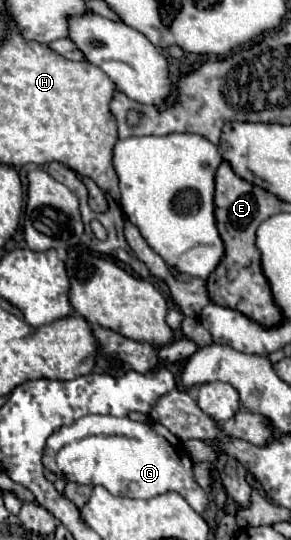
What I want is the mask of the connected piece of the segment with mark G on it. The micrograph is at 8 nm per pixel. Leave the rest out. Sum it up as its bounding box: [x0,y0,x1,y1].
[43,414,209,512]

